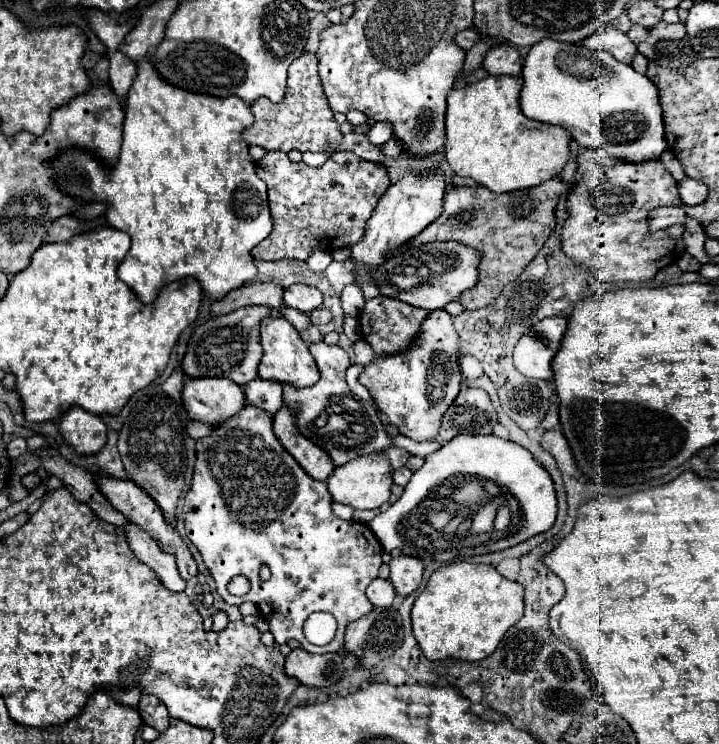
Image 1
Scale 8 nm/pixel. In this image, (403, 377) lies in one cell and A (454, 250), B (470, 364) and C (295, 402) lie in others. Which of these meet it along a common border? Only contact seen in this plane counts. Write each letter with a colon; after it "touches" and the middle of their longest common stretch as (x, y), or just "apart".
A: touches (436, 309)
B: touches (459, 366)
C: touches (417, 440)

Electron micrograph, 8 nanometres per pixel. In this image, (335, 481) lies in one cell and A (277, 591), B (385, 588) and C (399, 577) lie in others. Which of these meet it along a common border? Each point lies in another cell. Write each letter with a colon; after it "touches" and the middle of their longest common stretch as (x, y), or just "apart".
A: touches (329, 491)
B: apart
C: apart

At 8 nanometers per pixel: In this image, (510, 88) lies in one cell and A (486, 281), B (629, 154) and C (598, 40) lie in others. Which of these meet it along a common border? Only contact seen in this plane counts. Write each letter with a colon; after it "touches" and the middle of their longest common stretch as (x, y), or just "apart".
A: touches (518, 189)
B: touches (534, 119)
C: apart

